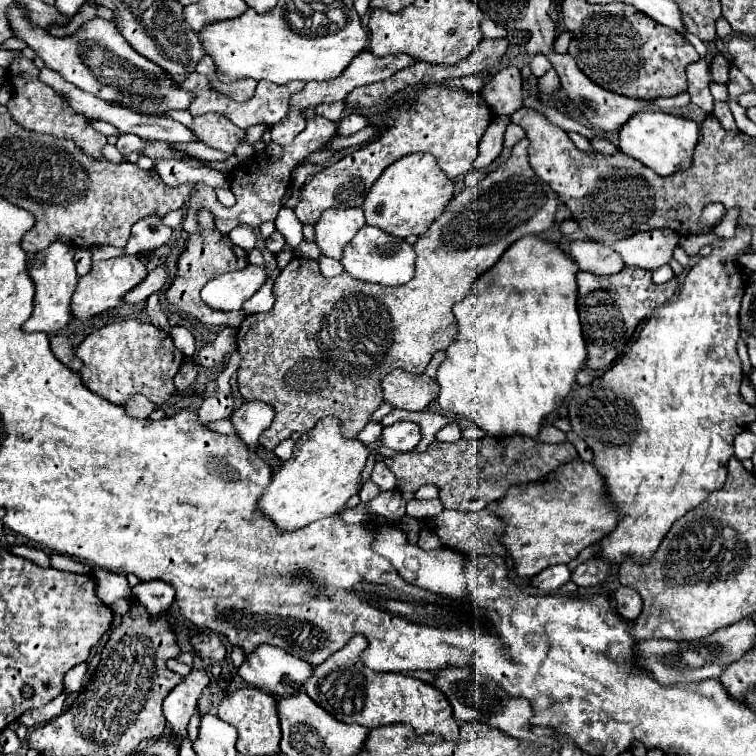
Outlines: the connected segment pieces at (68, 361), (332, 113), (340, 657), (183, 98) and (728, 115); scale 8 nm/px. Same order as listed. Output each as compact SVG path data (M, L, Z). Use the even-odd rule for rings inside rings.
M64 335L50 337L50 349L52 349L54 357L58 361L62 361L68 369L72 369L72 371L80 371L82 369L82 361L76 357L76 353L74 353L68 337L64 337Z
M340 101L340 103L330 103L330 105L320 103L320 105L314 107L314 111L316 111L318 115L330 119L330 121L340 121L340 119L342 119L342 113L344 113L344 101Z
M348 645L330 655L330 659L320 663L318 667L314 667L312 677L302 683L304 691L312 697L314 703L318 703L326 713L342 723L358 723L368 729L392 723L406 723L414 727L416 735L438 733L446 741L458 739L458 725L452 717L452 707L436 687L408 675L370 671L360 661L360 653L362 649L356 649L352 653L352 645ZM338 685L348 685L348 697L336 697Z
M18 5L8 9L8 21L14 29L14 35L24 39L48 69L58 71L68 83L76 85L78 89L92 93L104 101L120 101L124 105L132 105L134 111L146 115L162 115L168 109L188 109L192 93L178 89L174 81L164 77L162 69L138 55L122 39L114 23L106 19L92 19L74 35L60 39L52 37L40 27L34 27L26 17L26 11L22 11Z
M716 101L716 115L722 123L722 127L734 131L736 129L736 123L734 123L734 117L732 117L732 111L728 107L728 103L722 103L722 101Z

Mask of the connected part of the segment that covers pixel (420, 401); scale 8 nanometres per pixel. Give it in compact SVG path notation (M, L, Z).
M396 369L382 379L384 401L396 409L422 411L430 401L438 397L438 383L426 375L408 375L404 369Z

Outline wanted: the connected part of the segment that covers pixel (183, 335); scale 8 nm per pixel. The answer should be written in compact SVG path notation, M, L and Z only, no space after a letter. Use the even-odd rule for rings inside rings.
M172 327L172 329L170 329L170 337L172 337L174 345L176 345L186 357L192 357L192 355L194 355L194 349L196 349L196 345L194 345L194 335L192 335L188 329L184 329L184 327Z

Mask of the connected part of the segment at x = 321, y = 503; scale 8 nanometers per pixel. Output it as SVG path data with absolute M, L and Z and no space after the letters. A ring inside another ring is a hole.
M324 417L312 431L296 441L292 459L278 467L270 487L266 487L258 499L258 511L282 533L302 529L312 521L340 513L346 501L358 493L356 485L368 455L368 447L362 441L342 437L338 419Z

